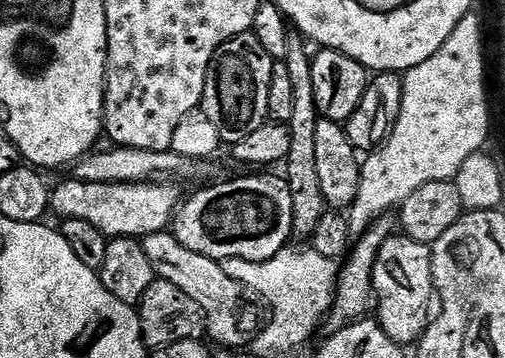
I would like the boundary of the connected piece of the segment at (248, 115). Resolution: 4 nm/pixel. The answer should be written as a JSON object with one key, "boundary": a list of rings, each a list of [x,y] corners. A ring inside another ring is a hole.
{"boundary":[[[253,30],[232,37],[214,54],[206,74],[204,97],[200,108],[203,115],[216,125],[223,144],[244,141],[248,133],[260,129],[270,119],[268,89],[272,85],[272,69],[276,60],[256,41]]]}

